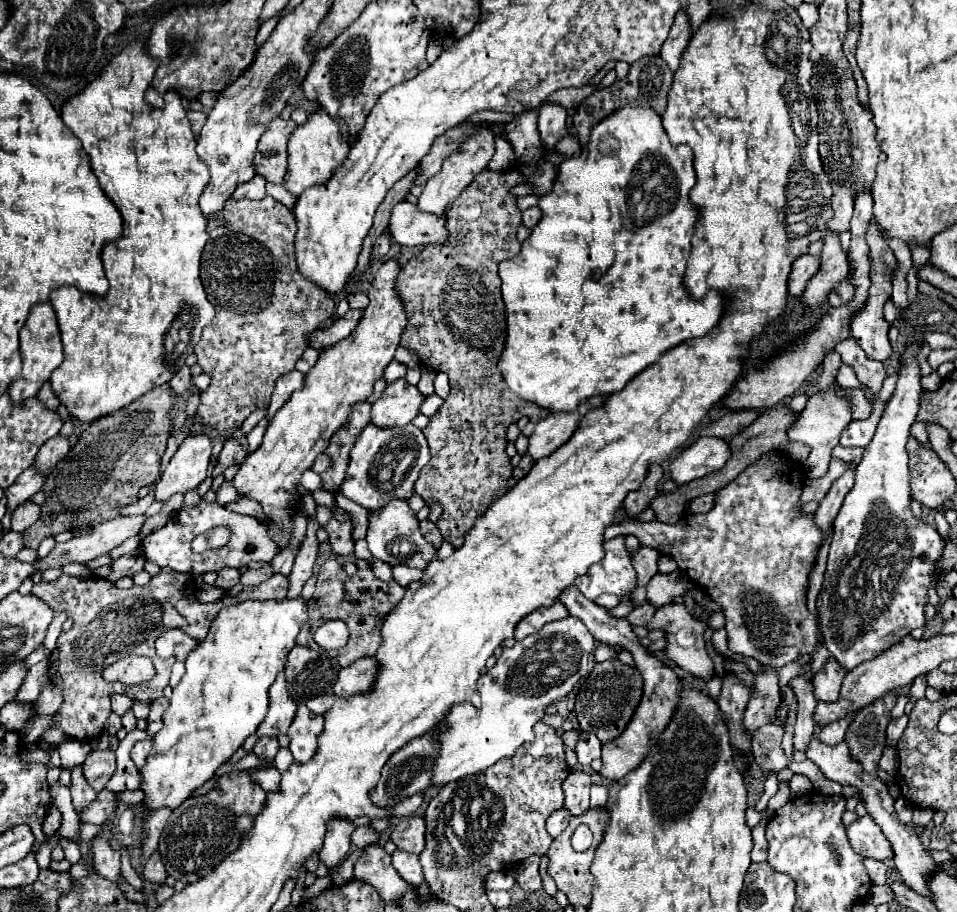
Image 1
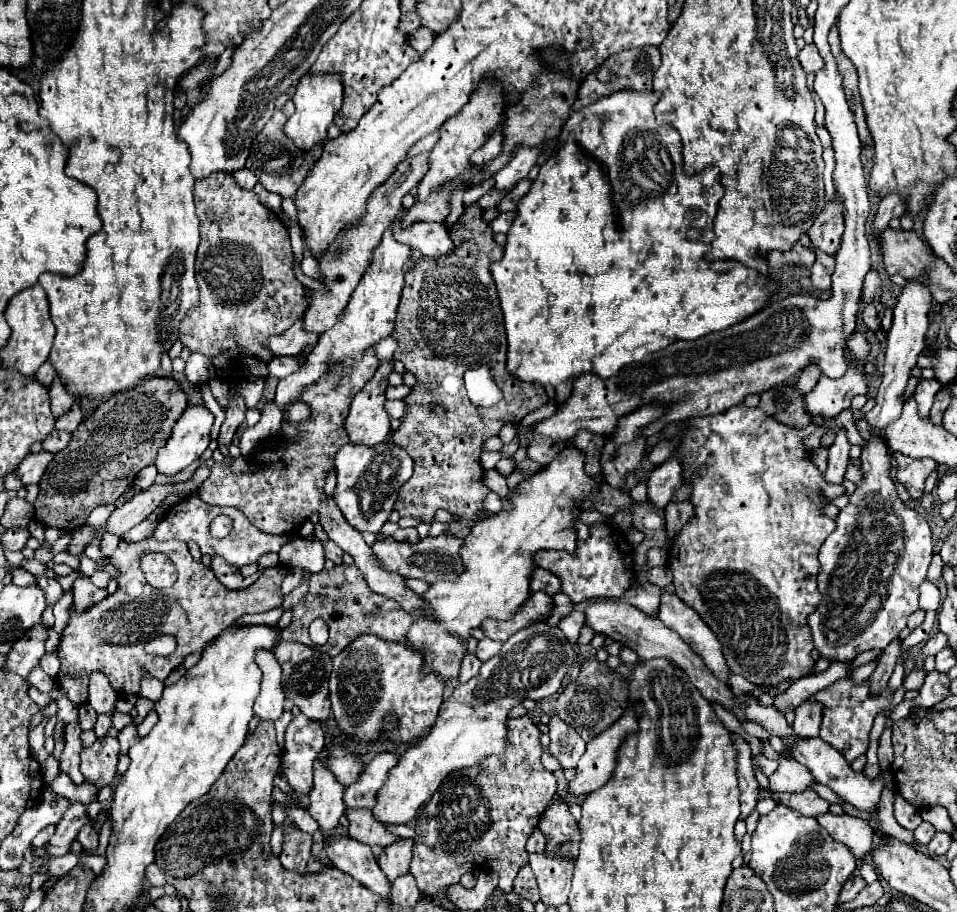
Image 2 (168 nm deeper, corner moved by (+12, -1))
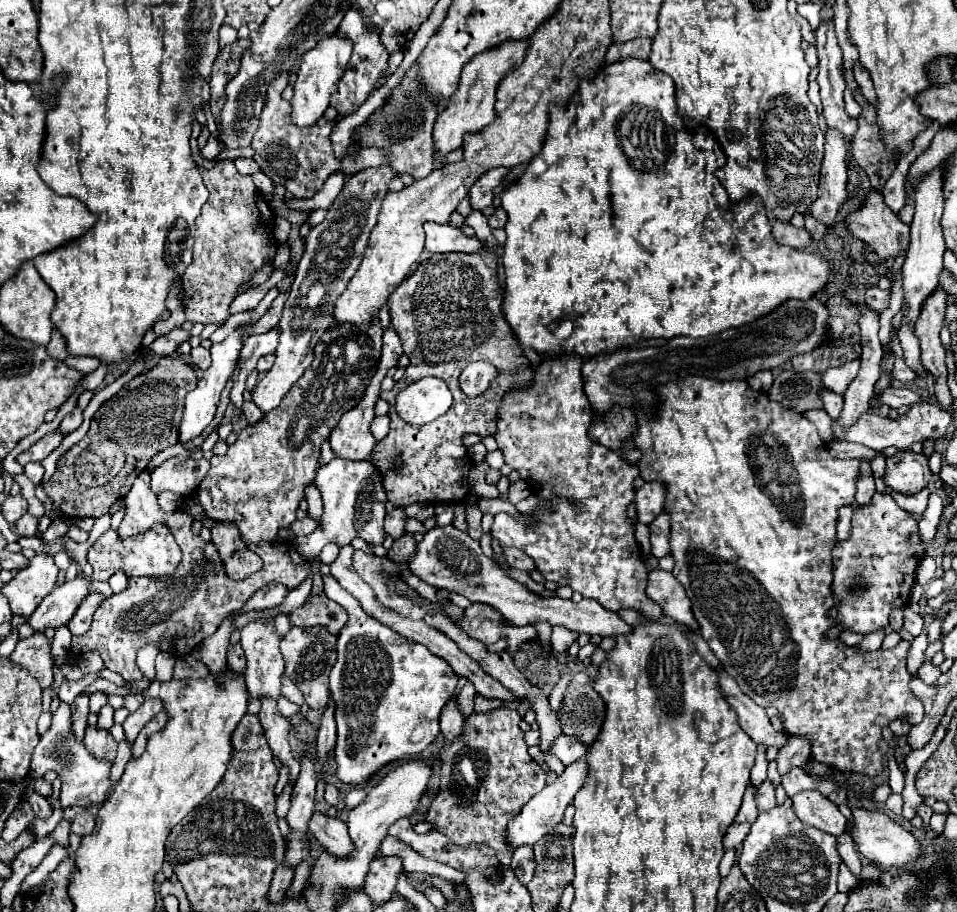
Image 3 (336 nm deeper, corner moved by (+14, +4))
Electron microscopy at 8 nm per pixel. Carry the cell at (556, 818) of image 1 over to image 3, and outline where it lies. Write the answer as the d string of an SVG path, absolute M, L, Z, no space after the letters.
M532 846L530 848L516 848L514 854L512 854L510 866L514 868L518 880L522 884L528 884L532 880L532 874L534 874L534 854L532 854Z

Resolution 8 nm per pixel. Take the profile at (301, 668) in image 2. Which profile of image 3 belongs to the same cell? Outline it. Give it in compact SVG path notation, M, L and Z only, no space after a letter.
M292 626L292 630L282 638L282 656L286 660L286 676L302 690L306 704L314 710L322 710L328 704L328 674L336 662L336 636L326 628L304 628Z

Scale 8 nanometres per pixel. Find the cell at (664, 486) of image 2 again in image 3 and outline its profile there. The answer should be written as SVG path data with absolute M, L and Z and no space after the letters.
M658 482L642 484L636 490L636 494L634 494L634 506L636 506L638 522L650 524L662 512L664 492L666 492L666 488L662 488L662 484L658 484Z

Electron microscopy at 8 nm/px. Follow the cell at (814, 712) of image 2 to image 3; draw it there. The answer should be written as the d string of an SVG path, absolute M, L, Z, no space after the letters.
M790 736L790 744L786 748L780 748L778 758L776 758L780 776L788 774L796 766L802 766L808 758L810 758L810 746L806 744L806 740L794 740Z

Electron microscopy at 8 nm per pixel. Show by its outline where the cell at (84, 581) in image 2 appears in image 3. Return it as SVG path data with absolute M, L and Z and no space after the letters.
M92 592L92 596L86 598L84 604L78 606L80 610L74 614L74 618L72 618L70 624L68 624L68 630L70 630L74 636L82 636L82 632L88 632L88 630L90 630L92 616L94 616L94 612L96 612L96 608L100 606L102 600L104 600L102 594Z

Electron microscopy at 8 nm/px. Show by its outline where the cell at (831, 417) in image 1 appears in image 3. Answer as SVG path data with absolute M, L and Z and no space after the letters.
M824 390L822 396L824 396L824 408L826 408L828 416L830 416L832 420L838 420L838 416L840 416L840 412L842 412L842 404L844 404L842 396L838 396L838 394L830 392L830 390Z

